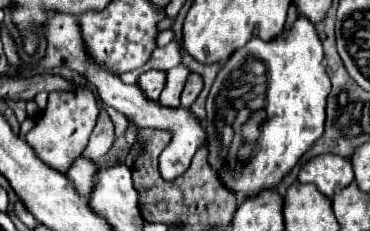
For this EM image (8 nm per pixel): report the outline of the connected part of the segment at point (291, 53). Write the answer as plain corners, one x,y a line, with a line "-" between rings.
299,18
287,34
277,36
277,40
273,40
273,42
261,42
259,38
253,38
249,44
245,44
233,56
243,56
243,64
249,58
261,60
267,68
265,120
261,122
261,134
259,134
259,140
257,140
259,142
259,152
253,158
249,158
249,162
237,164
235,170
225,172
227,176
223,176
223,180
229,178
225,182
235,194
239,192
239,196
253,198
253,196
261,194
263,190
277,188
279,182
295,168
299,158
321,138
323,126
325,126
325,106
327,106
327,94
331,90
331,82
329,82
327,72
325,72
325,56
323,56
321,40
319,40
315,28
311,26
311,22
307,22
305,18

